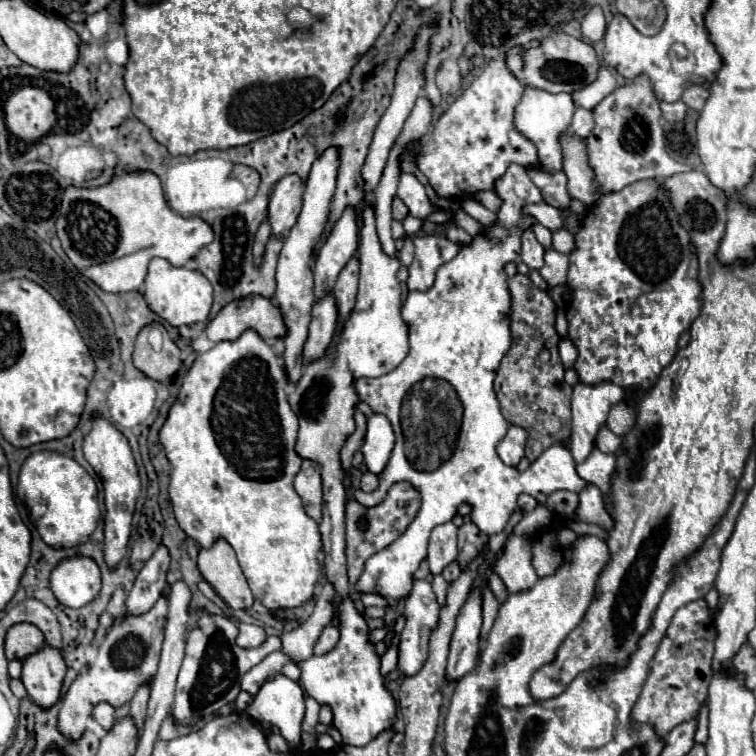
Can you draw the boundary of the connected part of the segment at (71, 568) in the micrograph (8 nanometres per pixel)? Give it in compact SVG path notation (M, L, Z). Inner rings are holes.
M89 556L63 558L51 572L51 590L69 608L85 606L101 590L101 570Z

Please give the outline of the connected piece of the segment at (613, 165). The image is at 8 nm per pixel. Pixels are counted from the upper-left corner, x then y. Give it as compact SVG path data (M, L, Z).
M639 76L631 84L611 92L593 108L593 114L595 128L585 138L585 144L589 166L595 174L593 180L601 194L619 192L643 178L669 178L687 170L687 166L675 162L665 150L665 136L659 124L661 110L647 76Z

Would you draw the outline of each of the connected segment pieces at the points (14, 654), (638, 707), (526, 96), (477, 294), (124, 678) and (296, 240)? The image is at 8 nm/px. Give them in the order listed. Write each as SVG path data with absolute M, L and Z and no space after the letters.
M27 622L13 624L5 636L5 656L9 660L13 658L23 660L35 650L39 650L43 644L45 644L43 632L35 624L27 624Z
M703 598L679 608L651 660L651 670L631 712L631 722L649 724L661 738L665 738L677 724L697 718L701 704L707 702L709 682L715 676L711 668L715 638L715 614Z
M525 86L521 102L515 108L515 130L521 132L527 140L531 140L535 144L537 156L539 156L539 166L549 174L555 174L563 168L561 134L565 134L565 130L569 130L573 112L575 112L575 104L573 104L571 94L565 94L565 92L551 94L547 90L529 88L529 86Z
M511 164L507 172L495 180L493 190L501 198L497 222L485 226L485 232L473 236L469 244L463 244L459 254L437 270L437 278L427 292L409 292L401 310L403 320L409 324L407 358L385 376L359 378L355 384L359 398L367 402L373 412L385 414L395 434L399 434L399 406L403 402L403 392L407 394L409 390L409 380L419 382L425 376L447 378L447 382L459 390L459 398L463 402L459 446L455 448L455 454L451 454L451 462L443 462L443 466L439 466L439 470L431 470L431 474L411 470L411 464L403 458L403 434L399 434L399 442L395 442L389 464L383 474L379 474L379 488L375 492L355 490L355 500L367 508L381 504L387 490L403 480L411 482L421 492L421 510L403 536L365 562L365 570L357 582L359 592L375 592L393 600L405 598L411 592L411 574L427 558L427 540L431 530L449 522L457 514L459 504L469 504L473 522L479 530L491 536L505 528L513 510L517 510L517 496L521 492L537 496L539 492L551 494L555 490L581 492L589 486L589 482L577 474L577 464L567 446L555 444L547 448L523 474L505 466L495 452L497 442L509 428L493 392L495 370L511 346L511 292L507 286L505 264L519 258L521 236L535 224L535 218L525 214L525 204L543 202L543 194L527 176L527 166L519 164Z
M161 596L155 602L155 606L145 614L139 614L139 616L125 614L113 620L103 644L99 646L99 654L93 666L85 668L75 678L75 682L69 686L63 698L63 704L59 710L59 730L65 736L69 736L71 740L79 738L85 732L87 718L91 716L93 708L99 702L107 702L119 708L135 696L139 686L153 684L159 658L161 658L161 648L163 648L165 622L167 622L167 598L165 596Z
M329 146L315 162L313 168L309 172L307 178L307 190L303 194L303 208L301 214L295 222L295 226L289 230L281 256L279 256L279 264L277 264L277 292L275 292L275 300L279 304L283 322L287 326L287 336L285 336L285 368L289 374L291 382L297 382L303 374L303 362L301 362L301 352L303 352L303 344L307 340L307 328L311 322L311 306L315 302L313 296L313 270L311 270L311 260L313 260L313 250L321 240L323 228L327 224L329 218L329 206L331 206L331 198L337 186L337 172L339 172L339 148L337 146Z

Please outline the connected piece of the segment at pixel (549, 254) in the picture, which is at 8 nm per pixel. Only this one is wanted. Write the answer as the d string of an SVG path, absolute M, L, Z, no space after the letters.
M555 250L545 252L545 264L539 272L551 288L567 282L567 270L569 270L569 258L565 254L559 254Z

